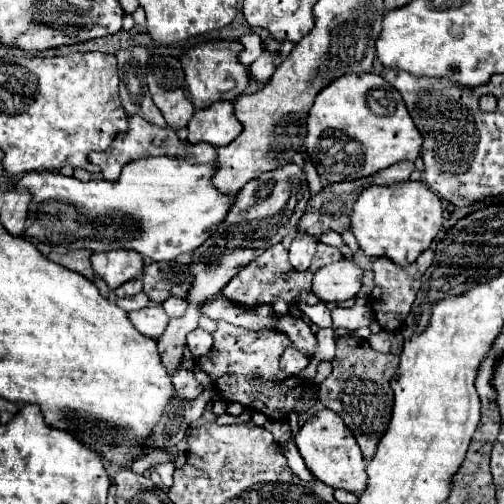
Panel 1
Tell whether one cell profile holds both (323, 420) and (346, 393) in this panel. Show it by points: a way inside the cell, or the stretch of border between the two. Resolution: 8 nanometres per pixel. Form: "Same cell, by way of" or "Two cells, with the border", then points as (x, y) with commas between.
Two cells, with the border (321, 407), (334, 410), (335, 414), (338, 414), (343, 419), (345, 426), (349, 428), (355, 440), (357, 440), (357, 444), (367, 462)

